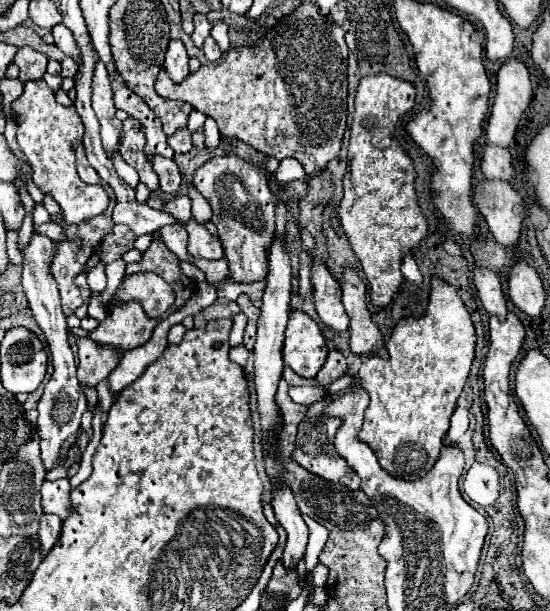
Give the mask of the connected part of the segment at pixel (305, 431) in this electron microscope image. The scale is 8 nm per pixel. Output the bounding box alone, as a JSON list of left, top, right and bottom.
[293,416,359,490]

